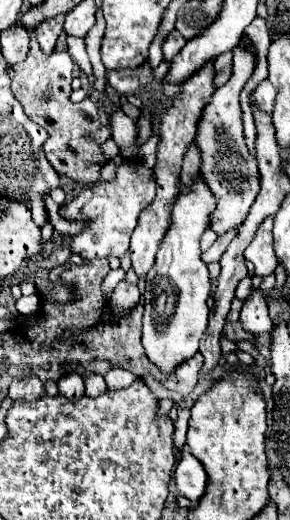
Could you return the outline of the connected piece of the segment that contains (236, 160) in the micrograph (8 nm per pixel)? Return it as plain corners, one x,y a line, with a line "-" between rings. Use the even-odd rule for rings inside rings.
238,44
236,48
232,48
232,54
234,54
232,76
224,86
216,88
216,92
212,94
208,106
202,112
202,118
198,122
198,134
196,134
196,142
202,150
200,172
218,200
218,208
212,214
212,222
210,222
210,228
218,236
224,234
228,228
240,224
248,216
248,210
260,192
258,164
256,164
256,158
246,148
246,140
242,132
242,110
238,102
238,96
246,80
252,76
254,54
244,44

